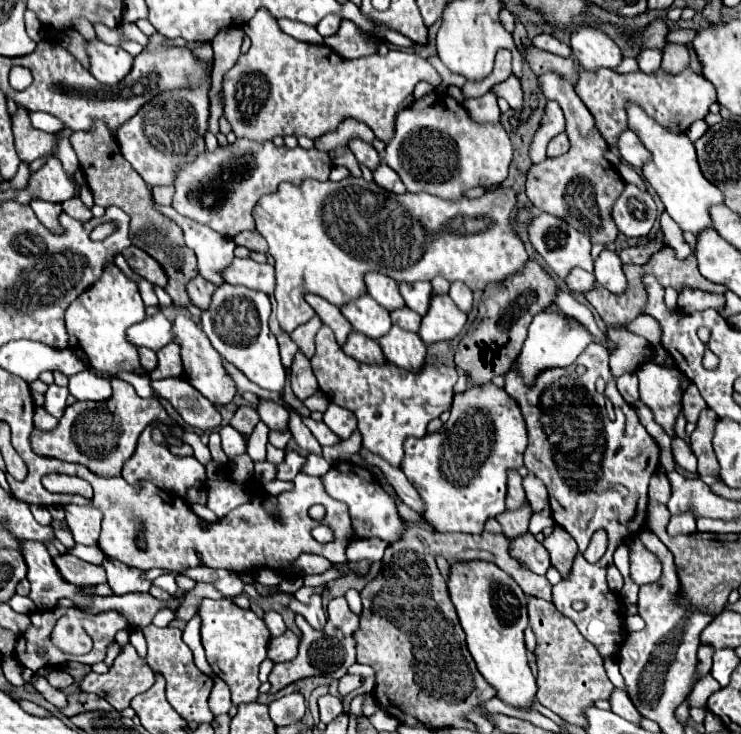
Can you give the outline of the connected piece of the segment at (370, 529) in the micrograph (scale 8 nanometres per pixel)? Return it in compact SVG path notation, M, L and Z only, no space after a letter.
M339 462L330 467L328 473L320 477L320 481L332 499L338 499L348 505L352 517L352 529L358 537L362 539L378 537L386 543L396 543L398 539L404 537L406 523L400 517L394 499L382 489L382 485L376 481L376 477L372 477L372 473L368 473L367 469L356 464Z

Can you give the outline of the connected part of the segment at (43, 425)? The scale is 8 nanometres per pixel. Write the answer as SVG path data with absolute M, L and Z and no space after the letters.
M36 407L36 413L34 413L34 425L40 429L40 431L52 431L52 427L58 425L58 419L48 415L42 407Z

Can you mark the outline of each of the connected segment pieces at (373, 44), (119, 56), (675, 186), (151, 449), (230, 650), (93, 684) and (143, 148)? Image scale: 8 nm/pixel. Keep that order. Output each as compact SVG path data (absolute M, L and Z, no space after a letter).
M342 19L334 35L324 37L324 45L332 47L344 59L374 55L380 43L382 43L380 37L376 37L374 33L362 31L354 21L348 21L348 19Z
M98 39L90 41L88 55L90 55L90 73L104 85L120 83L130 73L134 61L134 57L122 47L112 47Z
M628 107L628 127L638 133L642 143L652 151L650 163L644 165L644 179L654 187L654 191L660 195L666 211L670 217L680 225L682 231L690 231L694 235L700 235L704 229L714 227L710 217L710 207L724 205L722 191L712 185L700 171L694 143L684 135L670 135L668 129L660 127L654 119L650 119L642 109Z
M154 421L154 423L150 423L150 425L142 431L142 435L140 435L140 439L138 439L138 447L136 447L132 459L128 459L128 463L124 463L122 477L124 477L128 483L132 483L132 485L146 481L146 483L154 483L156 487L160 487L160 489L164 489L164 491L168 491L168 493L172 493L172 495L186 497L186 493L188 493L190 487L194 487L196 483L206 483L206 481L208 481L208 477L206 477L206 467L200 465L194 457L178 457L178 455L172 455L166 447L154 443L152 437L150 437L150 433L152 433L154 427L168 427L168 425L164 425L164 423L160 423L160 421Z
M228 597L222 599L202 599L198 605L198 615L201 623L201 641L206 649L208 663L212 665L214 673L228 683L232 691L232 703L250 703L256 701L260 695L260 681L258 681L258 667L266 657L266 647L270 641L268 629L264 621L254 613L240 609Z
M128 641L120 655L114 659L110 671L96 674L91 671L82 681L86 693L96 693L106 699L116 711L122 711L130 705L132 697L142 691L148 691L154 683L154 673L146 665L146 659L138 655L136 647Z
M200 87L196 91L166 91L156 95L146 107L142 107L124 127L118 131L118 145L124 155L124 159L142 175L142 179L154 187L154 185L174 185L178 167L182 163L190 163L200 155L200 151L206 151L204 135L208 131L208 117L210 117L210 99L208 99L208 87Z

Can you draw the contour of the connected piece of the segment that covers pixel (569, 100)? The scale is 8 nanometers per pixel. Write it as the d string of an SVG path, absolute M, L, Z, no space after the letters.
M552 73L540 77L540 87L546 99L558 101L560 107L564 109L570 151L568 155L560 155L560 157L546 157L542 163L534 163L528 169L526 195L540 211L560 217L576 231L588 235L590 243L610 245L618 237L618 227L612 219L612 207L616 199L622 195L626 183L612 167L612 163L604 157L608 143L604 143L600 131L596 131L592 113L580 101L574 87L568 81L560 79L560 75L552 75Z

